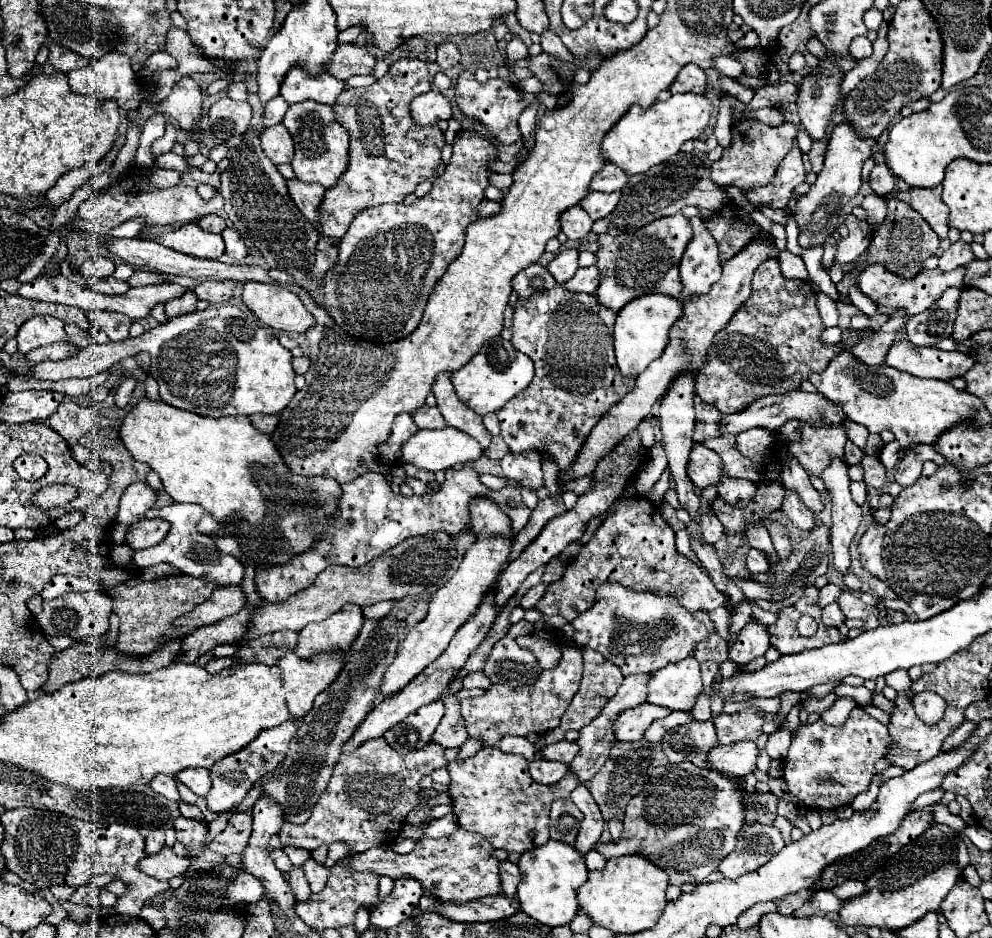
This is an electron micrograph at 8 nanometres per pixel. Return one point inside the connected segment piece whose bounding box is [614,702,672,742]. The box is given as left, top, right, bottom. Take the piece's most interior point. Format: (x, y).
(632, 724)

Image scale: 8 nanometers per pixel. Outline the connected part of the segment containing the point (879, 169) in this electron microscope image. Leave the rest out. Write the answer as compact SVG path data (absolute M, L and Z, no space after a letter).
M884 164L874 166L874 170L870 174L870 188L876 196L884 198L896 190L896 178L892 176L892 172Z

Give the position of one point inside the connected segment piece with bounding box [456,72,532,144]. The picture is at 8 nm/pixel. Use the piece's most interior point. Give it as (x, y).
(497, 104)

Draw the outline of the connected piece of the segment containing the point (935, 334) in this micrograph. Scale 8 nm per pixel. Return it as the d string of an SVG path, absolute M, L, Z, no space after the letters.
M948 288L928 310L912 316L908 320L908 340L916 346L932 346L938 340L950 338L958 316L960 292L960 288Z

